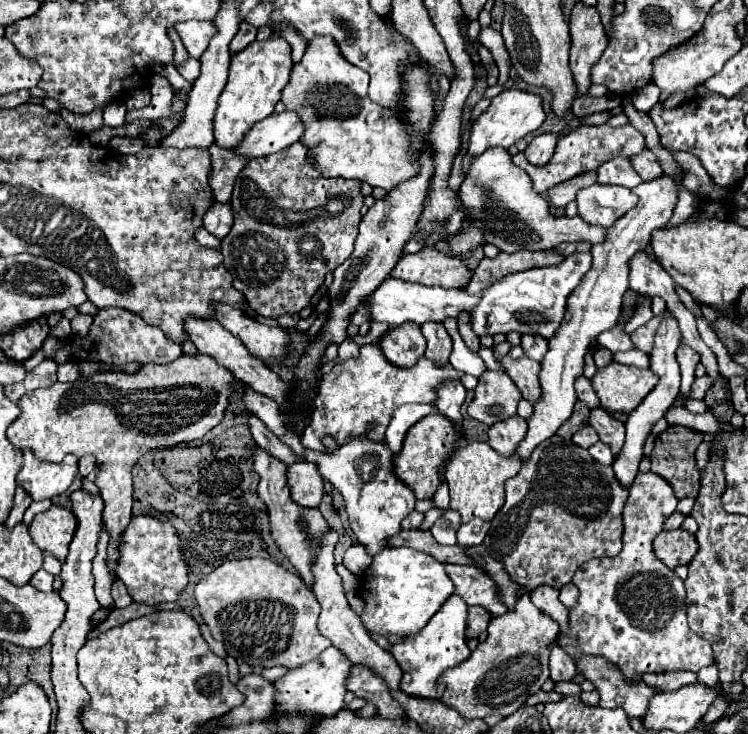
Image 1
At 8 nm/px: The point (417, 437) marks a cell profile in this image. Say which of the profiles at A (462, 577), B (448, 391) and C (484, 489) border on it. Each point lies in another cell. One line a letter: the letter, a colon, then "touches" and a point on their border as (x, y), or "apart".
A: apart
B: touches (447, 417)
C: touches (451, 456)

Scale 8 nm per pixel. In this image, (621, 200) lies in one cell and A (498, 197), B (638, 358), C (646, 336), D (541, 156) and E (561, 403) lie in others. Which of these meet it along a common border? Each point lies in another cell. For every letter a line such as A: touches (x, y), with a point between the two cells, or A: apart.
A: touches (589, 222)
B: apart
C: apart
D: apart
E: touches (629, 209)

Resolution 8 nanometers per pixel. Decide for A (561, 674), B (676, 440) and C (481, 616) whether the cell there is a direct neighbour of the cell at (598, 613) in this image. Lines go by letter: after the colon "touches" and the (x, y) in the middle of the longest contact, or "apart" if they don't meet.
A: touches (563, 649)
B: touches (667, 482)
C: apart

